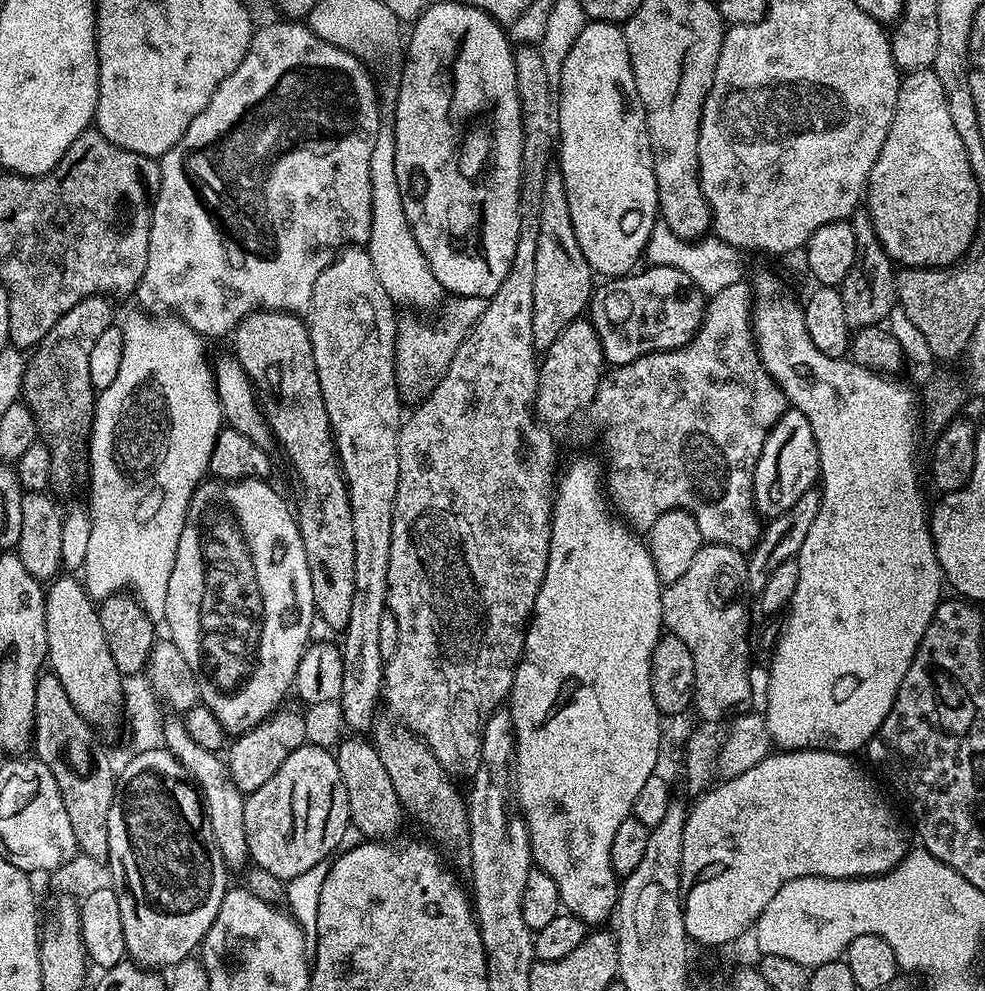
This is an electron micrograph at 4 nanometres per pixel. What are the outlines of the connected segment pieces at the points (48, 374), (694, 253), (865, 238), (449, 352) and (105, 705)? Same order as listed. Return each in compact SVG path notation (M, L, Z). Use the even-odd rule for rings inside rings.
M101 294L70 306L31 353L32 360L30 356L24 369L22 400L36 416L37 433L52 451L52 470L59 479L71 478L76 459L92 435L97 393L90 382L90 350L102 330L113 327L111 303L107 295Z
M657 222L654 230L650 230L650 238L644 247L644 256L649 265L674 266L674 270L682 270L682 274L687 274L690 282L694 282L694 286L698 286L705 297L716 296L718 290L726 290L726 286L734 286L742 280L741 249L715 238L704 238L699 242L683 240L663 222Z
M857 210L852 213L850 223L856 239L856 257L850 274L838 285L842 294L842 310L846 313L849 329L870 328L881 323L883 316L888 316L897 307L896 272L894 261L884 247L880 245L878 234L872 225L867 211Z
M466 296L463 298L452 298L439 309L436 321L433 322L432 328L428 324L423 324L420 320L401 319L396 326L396 387L400 389L401 397L416 396L420 398L433 387L435 381L443 376L444 371L450 366L458 346L464 344L468 336L468 331L475 326L478 318L482 318L484 305L486 303L483 296Z
M57 575L44 593L48 643L46 664L60 679L66 694L70 694L70 702L74 702L74 710L82 714L86 723L96 730L114 728L118 724L118 716L120 720L125 715L122 677L118 666L114 666L97 605L83 583L72 576L75 575Z

